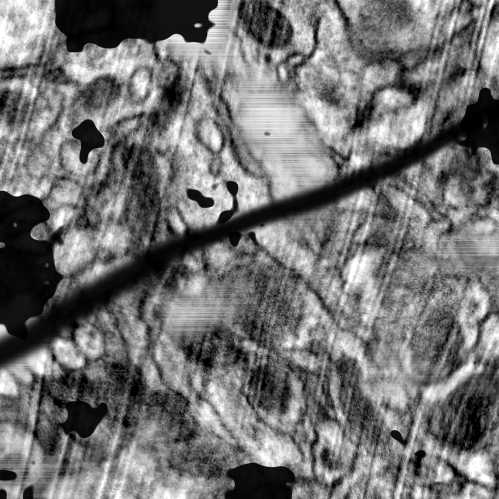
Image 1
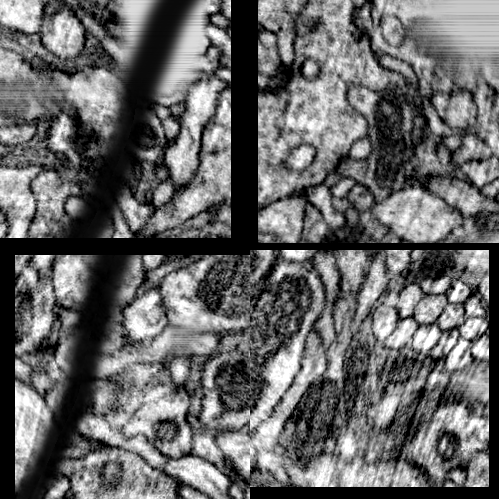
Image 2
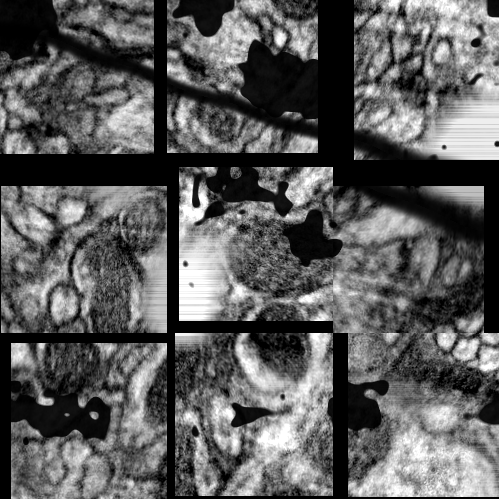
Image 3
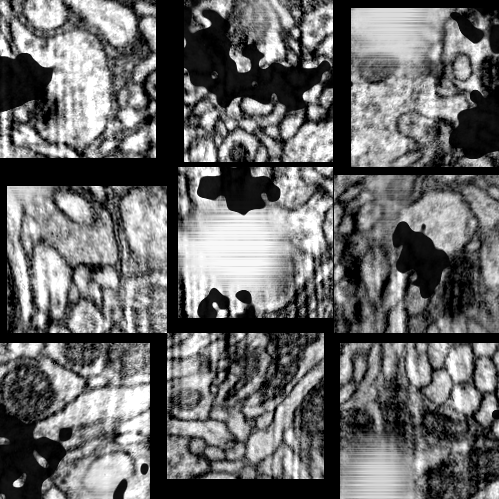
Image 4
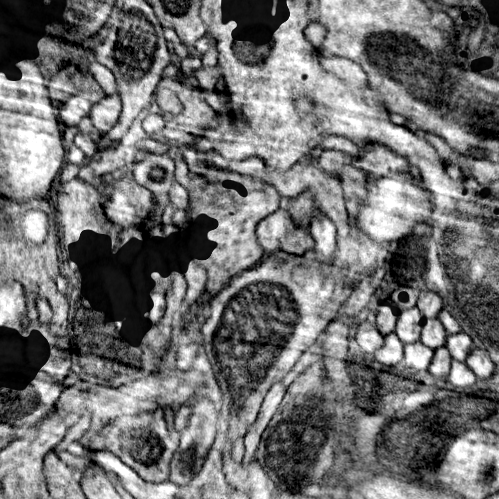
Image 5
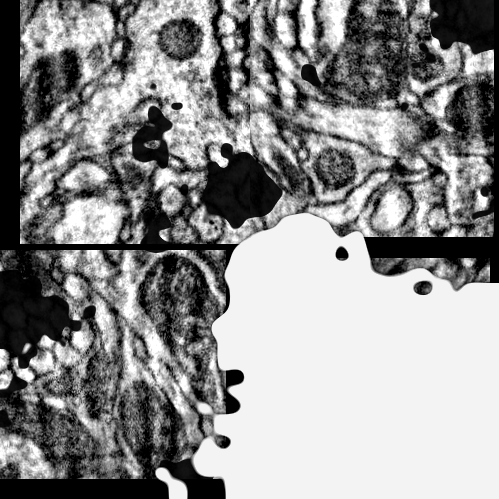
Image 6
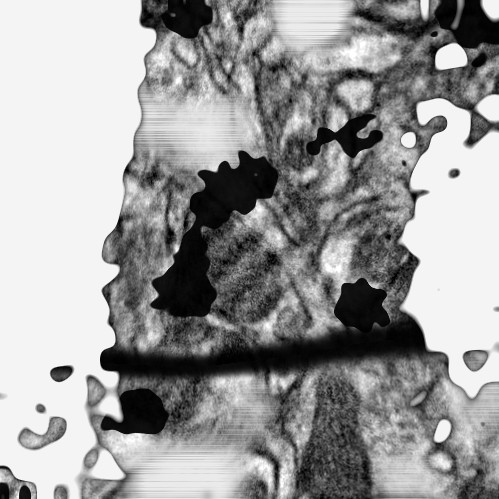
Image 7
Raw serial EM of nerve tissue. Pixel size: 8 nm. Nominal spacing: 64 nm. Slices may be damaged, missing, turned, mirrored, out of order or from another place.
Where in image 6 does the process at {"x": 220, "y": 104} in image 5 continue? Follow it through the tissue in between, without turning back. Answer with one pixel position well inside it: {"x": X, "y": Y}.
{"x": 237, "y": 79}

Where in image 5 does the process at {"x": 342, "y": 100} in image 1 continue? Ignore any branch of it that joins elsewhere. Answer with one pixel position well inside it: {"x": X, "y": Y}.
{"x": 135, "y": 57}

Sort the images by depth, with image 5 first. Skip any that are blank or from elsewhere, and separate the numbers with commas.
5, 6, 4, 2, 1, 7, 3

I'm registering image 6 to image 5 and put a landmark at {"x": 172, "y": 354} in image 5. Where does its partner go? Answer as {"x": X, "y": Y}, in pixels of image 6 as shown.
{"x": 278, "y": 78}

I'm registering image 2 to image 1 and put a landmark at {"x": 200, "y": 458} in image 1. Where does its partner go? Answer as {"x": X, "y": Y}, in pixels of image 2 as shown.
{"x": 297, "y": 460}

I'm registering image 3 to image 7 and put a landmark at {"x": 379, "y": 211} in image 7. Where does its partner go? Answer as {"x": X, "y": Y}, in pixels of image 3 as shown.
{"x": 156, "y": 191}

